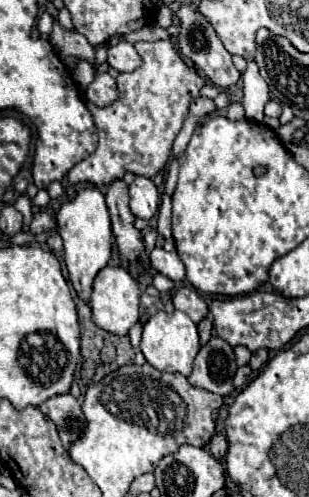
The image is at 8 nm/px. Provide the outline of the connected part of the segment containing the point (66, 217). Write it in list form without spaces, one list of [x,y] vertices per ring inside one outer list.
[[[85,188],[81,190],[71,202],[65,202],[59,212],[57,212],[57,228],[59,236],[63,238],[65,244],[65,264],[69,272],[69,280],[77,292],[77,296],[83,302],[89,302],[91,298],[91,288],[97,272],[107,266],[111,258],[111,220],[109,220],[109,210],[105,204],[105,195],[101,194],[97,188]]]

